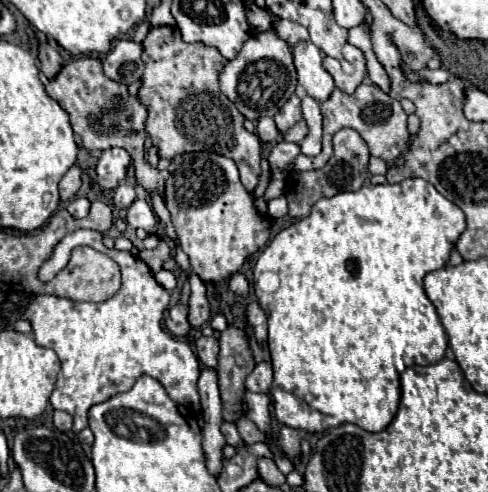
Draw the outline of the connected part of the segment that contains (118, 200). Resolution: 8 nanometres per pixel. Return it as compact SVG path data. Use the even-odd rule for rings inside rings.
M120 184L120 186L114 190L114 206L116 206L116 208L128 208L134 200L136 200L136 192L134 192L132 186Z

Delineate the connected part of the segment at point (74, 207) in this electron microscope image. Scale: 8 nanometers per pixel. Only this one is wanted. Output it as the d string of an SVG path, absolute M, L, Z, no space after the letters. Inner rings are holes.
M82 197L71 201L67 210L74 218L82 219L88 215L90 206L90 201Z

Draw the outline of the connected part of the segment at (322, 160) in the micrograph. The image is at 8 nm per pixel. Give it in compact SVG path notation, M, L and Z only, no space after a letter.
M360 84L354 94L346 94L342 90L334 90L332 96L322 102L322 116L324 116L324 144L322 152L314 158L298 156L294 162L294 170L316 170L326 164L332 156L332 136L340 128L354 128L370 148L370 156L382 158L388 168L400 168L406 164L404 154L410 148L410 132L406 128L406 112L402 110L400 102L390 98L382 92L376 84Z

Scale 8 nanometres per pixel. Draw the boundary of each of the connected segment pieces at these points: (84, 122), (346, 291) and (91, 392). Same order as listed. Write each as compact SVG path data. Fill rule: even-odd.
M94 56L74 58L64 62L60 72L48 80L46 94L54 98L70 116L72 130L82 138L84 148L88 150L108 150L110 146L124 148L132 160L136 170L136 180L150 192L160 190L164 192L164 178L166 172L152 168L144 162L144 140L146 140L146 116L148 110L140 102L138 94L130 94L126 84L116 84L108 80L102 70L102 62Z
M408 178L400 184L366 184L356 192L340 192L332 198L322 198L312 206L310 216L294 222L292 226L284 228L258 256L254 266L254 278L262 272L274 272L280 278L280 288L276 292L264 292L256 284L256 296L260 306L266 310L268 316L268 348L272 356L272 368L274 368L274 384L270 390L270 396L274 400L274 414L276 420L284 426L292 426L298 430L308 432L322 432L332 426L340 426L346 422L352 422L368 432L382 432L394 418L400 402L400 374L410 366L425 366L436 364L444 358L448 348L448 336L444 332L444 326L436 314L434 304L428 300L424 292L424 276L440 270L448 264L450 252L456 246L456 240L466 228L466 216L464 212L446 200L428 180L422 178Z
M76 230L56 246L54 254L42 266L42 280L50 280L60 268L64 268L76 246L90 246L110 256L120 266L122 286L120 292L100 304L78 304L68 298L40 294L34 296L22 310L18 308L20 318L32 324L36 344L52 348L62 362L64 380L56 382L56 388L50 396L52 408L68 412L74 418L72 432L78 434L88 426L86 416L90 406L104 402L120 392L128 392L128 388L132 388L132 384L142 374L150 374L166 388L174 402L190 408L196 406L194 410L198 410L198 360L186 342L174 340L174 336L162 330L160 320L170 302L170 296L154 280L150 268L140 258L116 248L108 250L102 244L102 234L96 230Z

